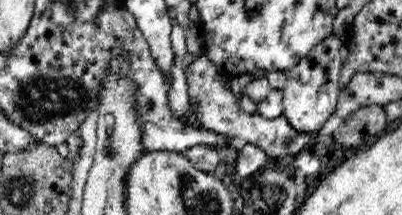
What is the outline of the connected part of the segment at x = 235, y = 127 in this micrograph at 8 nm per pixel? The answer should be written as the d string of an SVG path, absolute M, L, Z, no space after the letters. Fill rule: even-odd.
M199 56L185 71L189 84L191 116L195 126L201 126L205 129L213 130L215 133L232 138L234 148L242 149L245 144L253 144L259 147L270 160L285 158L285 156L295 156L302 150L307 149L317 136L319 131L301 132L294 129L291 123L285 119L285 116L278 118L264 118L257 114L248 114L244 112L237 104L238 98L233 91L228 91L222 82L218 80L221 73L213 66L212 62L206 59L206 56Z

